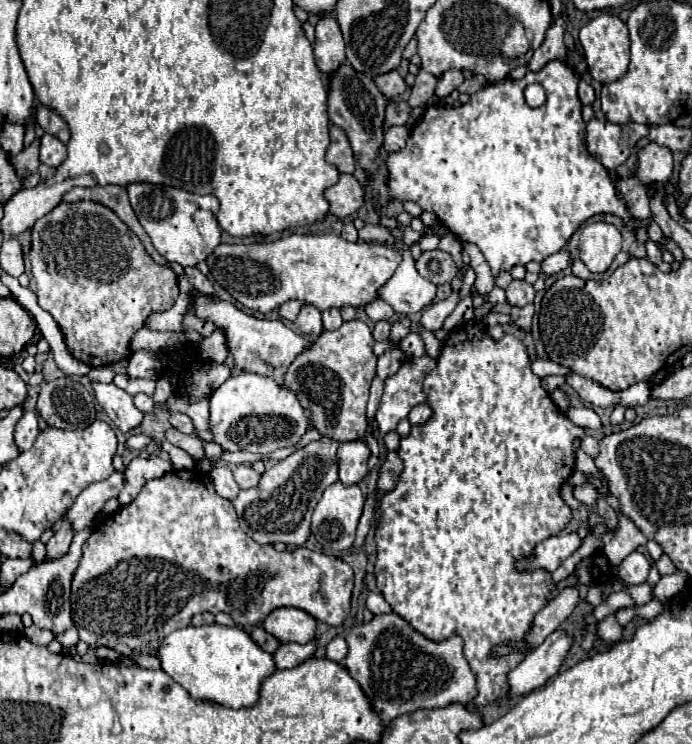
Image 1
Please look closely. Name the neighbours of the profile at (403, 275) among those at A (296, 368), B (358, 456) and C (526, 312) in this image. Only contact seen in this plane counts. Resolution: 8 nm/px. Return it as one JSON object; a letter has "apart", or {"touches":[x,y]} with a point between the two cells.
{"A":"apart","B":"apart","C":"apart"}

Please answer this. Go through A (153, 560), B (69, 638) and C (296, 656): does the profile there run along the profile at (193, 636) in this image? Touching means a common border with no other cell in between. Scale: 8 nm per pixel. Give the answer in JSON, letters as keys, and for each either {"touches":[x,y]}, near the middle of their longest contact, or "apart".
{"A":{"touches":[169,634]},"B":"apart","C":{"touches":[274,661]}}

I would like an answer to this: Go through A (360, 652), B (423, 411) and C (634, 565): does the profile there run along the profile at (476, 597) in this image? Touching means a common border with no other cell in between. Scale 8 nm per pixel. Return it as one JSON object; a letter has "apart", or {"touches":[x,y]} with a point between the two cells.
{"A":{"touches":[443,641]},"B":{"touches":[428,418]},"C":"apart"}

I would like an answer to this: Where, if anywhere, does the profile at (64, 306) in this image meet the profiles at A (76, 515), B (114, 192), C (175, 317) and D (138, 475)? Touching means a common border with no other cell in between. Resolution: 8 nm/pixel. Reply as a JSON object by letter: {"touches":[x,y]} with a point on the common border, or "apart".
{"A":"apart","B":{"touches":[123,222]},"C":{"touches":[168,308]},"D":"apart"}

